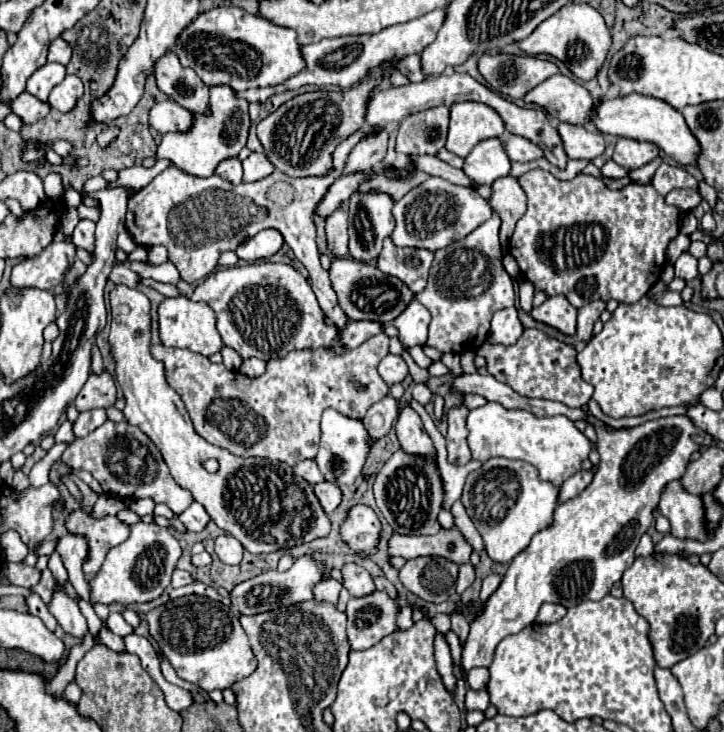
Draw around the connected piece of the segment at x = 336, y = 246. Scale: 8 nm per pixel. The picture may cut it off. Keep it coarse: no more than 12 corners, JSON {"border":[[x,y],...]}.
{"border":[[347,204],[325,218],[329,248],[345,256]]}

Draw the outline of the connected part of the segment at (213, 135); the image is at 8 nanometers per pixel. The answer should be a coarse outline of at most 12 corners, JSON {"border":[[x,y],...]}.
{"border":[[221,84],[189,132],[167,132],[155,160],[213,176],[237,158],[251,128],[249,102]]}

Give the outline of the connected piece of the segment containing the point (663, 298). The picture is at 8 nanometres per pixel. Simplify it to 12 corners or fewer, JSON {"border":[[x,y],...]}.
{"border":[[657,282],[649,294],[657,304],[681,306],[679,292],[667,290],[663,282]]}

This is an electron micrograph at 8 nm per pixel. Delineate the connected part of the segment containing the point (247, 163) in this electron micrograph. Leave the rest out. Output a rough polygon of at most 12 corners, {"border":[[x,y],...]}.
{"border":[[261,152],[243,160],[243,182],[255,182],[273,172]]}

